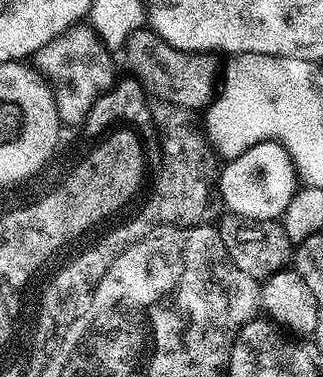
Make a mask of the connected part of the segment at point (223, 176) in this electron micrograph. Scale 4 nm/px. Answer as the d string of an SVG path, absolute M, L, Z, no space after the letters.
M262 141L252 145L236 158L229 159L219 171L217 177L217 191L220 199L229 213L234 213L246 219L270 219L275 221L283 216L290 200L298 189L298 175L292 157L286 152L280 142Z

